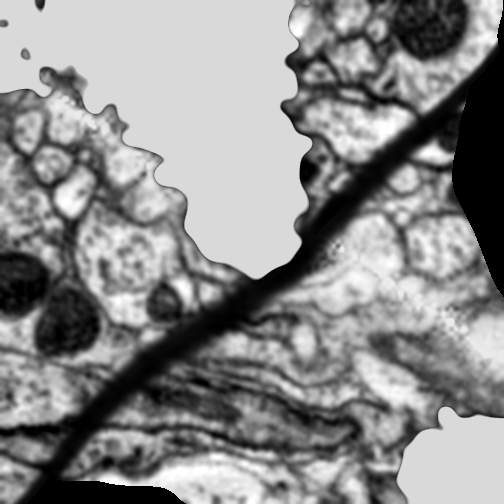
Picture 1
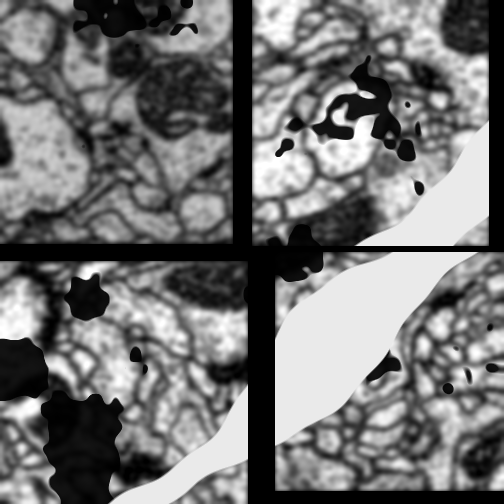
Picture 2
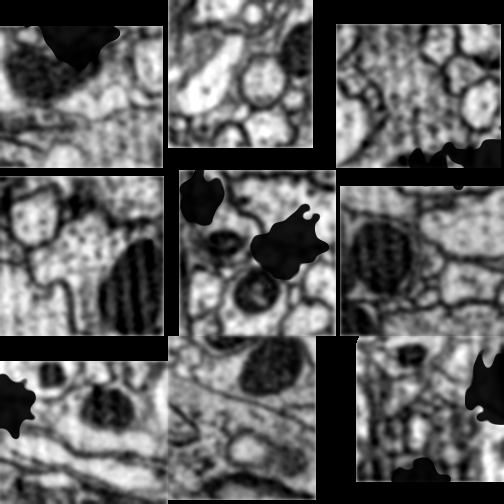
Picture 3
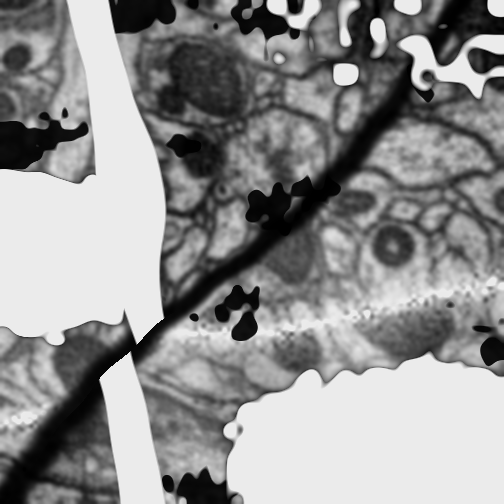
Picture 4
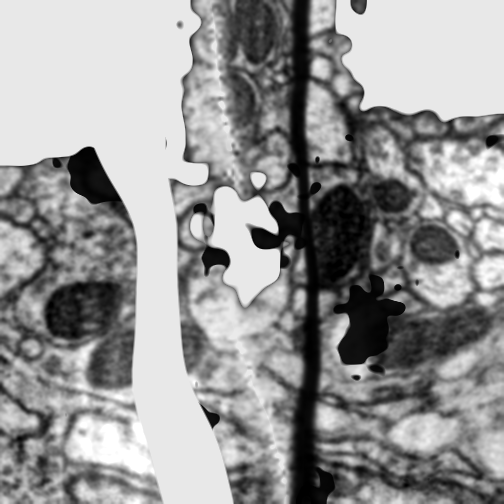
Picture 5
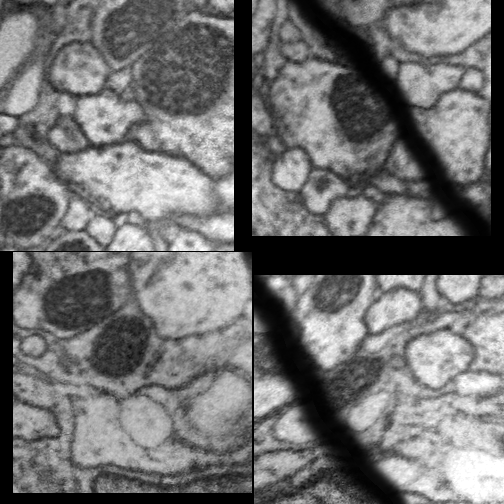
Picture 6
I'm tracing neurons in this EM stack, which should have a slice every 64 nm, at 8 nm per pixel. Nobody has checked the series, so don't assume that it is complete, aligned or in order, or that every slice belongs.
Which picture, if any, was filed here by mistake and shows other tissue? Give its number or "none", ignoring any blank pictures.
2

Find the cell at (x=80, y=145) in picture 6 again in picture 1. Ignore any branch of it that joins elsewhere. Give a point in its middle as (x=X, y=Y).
(x=319, y=73)

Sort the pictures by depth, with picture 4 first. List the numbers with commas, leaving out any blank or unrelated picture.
4, 1, 3, 5, 6

